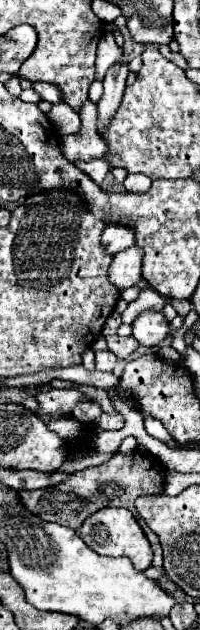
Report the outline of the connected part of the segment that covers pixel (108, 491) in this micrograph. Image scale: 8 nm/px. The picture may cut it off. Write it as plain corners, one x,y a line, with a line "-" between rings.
133,451
131,455
117,453
107,463
103,463
99,467
87,467
83,471
71,473
61,485
55,485
53,489
19,491
19,497
21,497
21,501
25,503
25,507
31,513
43,517
45,521
53,521
53,523
59,523
59,525
65,525
65,527
71,527
71,529
79,529
83,525
85,517
93,515
95,511
99,511
103,507
125,507
125,509
129,509
137,517
143,533
147,535
147,539
151,543
151,549
153,549
153,563
151,565
155,569
163,571
163,555
161,555
159,539
147,527
147,523
139,517
139,513
135,509
135,499
137,497
157,493
161,473
159,473
159,469
155,465
157,465
155,459
151,459
143,451

